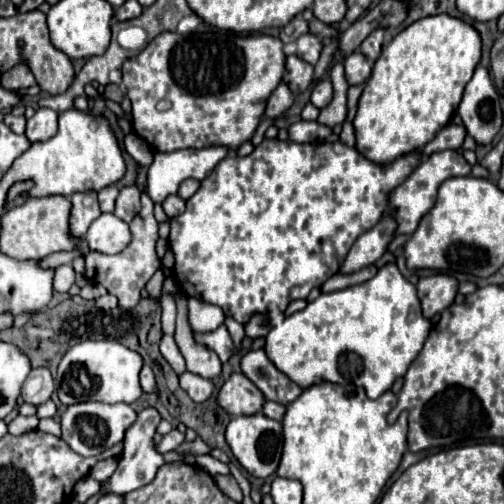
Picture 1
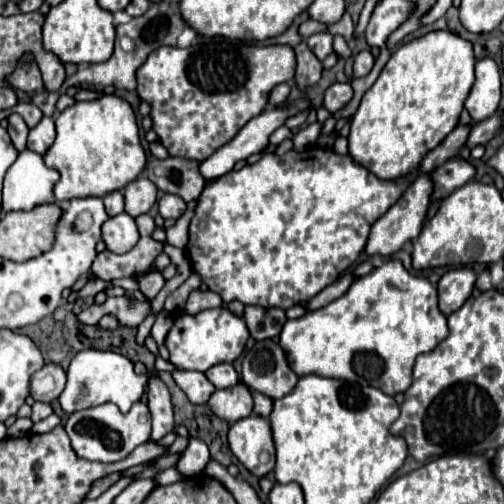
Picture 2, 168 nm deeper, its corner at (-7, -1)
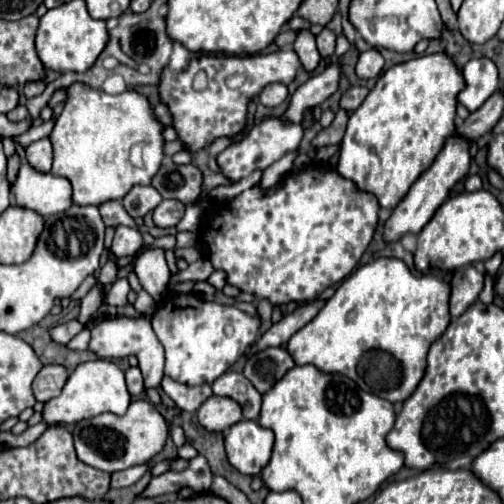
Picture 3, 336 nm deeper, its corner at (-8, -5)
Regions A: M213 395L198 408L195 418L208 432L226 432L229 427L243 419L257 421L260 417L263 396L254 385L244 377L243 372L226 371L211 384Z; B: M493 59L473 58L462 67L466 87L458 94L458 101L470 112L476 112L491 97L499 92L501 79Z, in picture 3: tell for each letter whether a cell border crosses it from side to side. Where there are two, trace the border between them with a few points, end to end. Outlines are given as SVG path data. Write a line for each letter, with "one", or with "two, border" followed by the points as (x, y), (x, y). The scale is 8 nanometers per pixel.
A: two, border (213, 394), (233, 398), (239, 404), (243, 417)
B: one

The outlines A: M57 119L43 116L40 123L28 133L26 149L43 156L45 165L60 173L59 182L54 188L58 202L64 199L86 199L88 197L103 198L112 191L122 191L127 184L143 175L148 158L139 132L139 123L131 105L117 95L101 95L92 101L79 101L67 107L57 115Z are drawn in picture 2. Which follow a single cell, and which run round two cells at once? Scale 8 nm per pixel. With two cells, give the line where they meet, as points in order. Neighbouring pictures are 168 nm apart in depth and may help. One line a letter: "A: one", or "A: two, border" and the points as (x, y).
A: two, border (55, 120), (54, 140), (43, 156)

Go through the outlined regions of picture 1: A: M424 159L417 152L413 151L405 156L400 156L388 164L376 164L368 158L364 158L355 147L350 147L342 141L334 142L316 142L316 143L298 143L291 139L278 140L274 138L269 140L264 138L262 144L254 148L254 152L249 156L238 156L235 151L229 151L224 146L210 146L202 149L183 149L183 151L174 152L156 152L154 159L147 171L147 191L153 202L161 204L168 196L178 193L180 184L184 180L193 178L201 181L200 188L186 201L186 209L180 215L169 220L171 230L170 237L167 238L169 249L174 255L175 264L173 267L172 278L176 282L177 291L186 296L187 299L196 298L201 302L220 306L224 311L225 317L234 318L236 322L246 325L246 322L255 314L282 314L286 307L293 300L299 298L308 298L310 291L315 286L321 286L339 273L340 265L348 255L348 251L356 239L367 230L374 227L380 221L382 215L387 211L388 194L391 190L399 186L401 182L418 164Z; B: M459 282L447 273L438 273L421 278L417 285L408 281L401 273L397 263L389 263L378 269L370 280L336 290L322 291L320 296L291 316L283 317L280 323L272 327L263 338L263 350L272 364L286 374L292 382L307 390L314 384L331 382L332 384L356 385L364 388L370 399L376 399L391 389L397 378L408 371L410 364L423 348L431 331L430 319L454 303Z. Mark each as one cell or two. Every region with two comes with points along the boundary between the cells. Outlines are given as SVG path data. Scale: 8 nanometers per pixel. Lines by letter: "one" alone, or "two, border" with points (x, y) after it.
A: two, border (229, 151), (215, 166), (201, 181)
B: two, border (416, 285), (420, 311), (429, 319)

